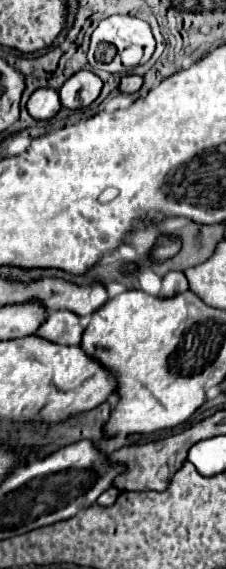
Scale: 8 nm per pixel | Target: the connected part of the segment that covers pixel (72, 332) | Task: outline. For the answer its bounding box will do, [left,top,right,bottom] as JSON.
[37,310,83,344]

